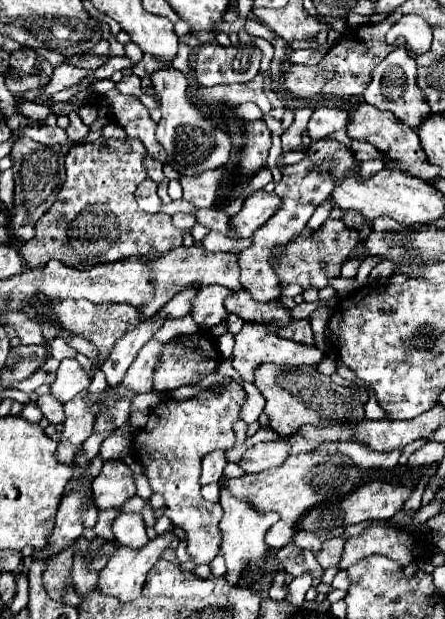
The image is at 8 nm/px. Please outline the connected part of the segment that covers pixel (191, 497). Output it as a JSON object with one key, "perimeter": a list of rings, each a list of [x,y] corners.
{"perimeter":[[[237,382],[225,386],[221,394],[203,390],[189,400],[167,400],[151,412],[147,426],[133,438],[135,456],[143,464],[153,492],[165,496],[165,516],[169,516],[175,526],[185,530],[187,554],[197,566],[211,564],[217,556],[221,538],[219,520],[223,516],[219,502],[213,504],[201,496],[201,460],[211,450],[227,450],[235,444],[233,424],[241,420],[239,410],[243,402],[245,390],[237,386]]]}

